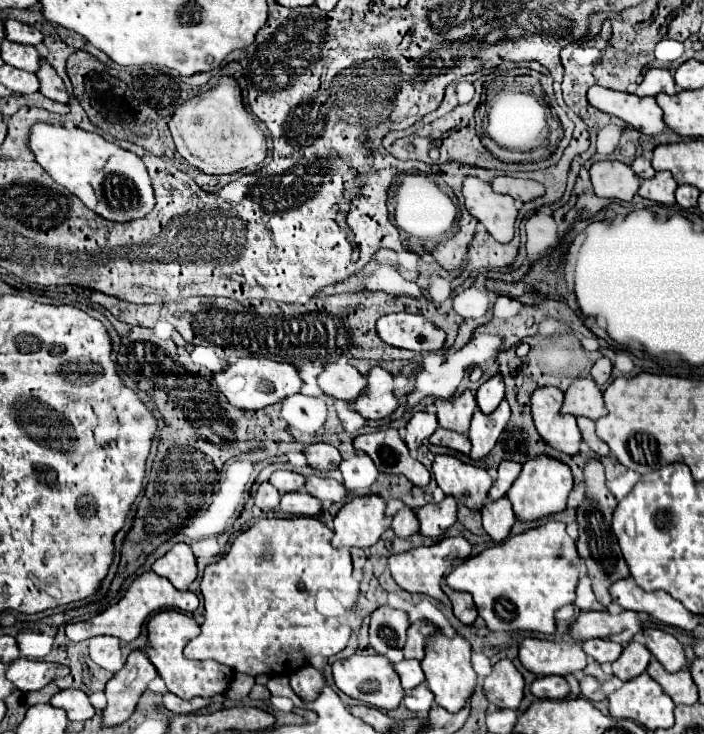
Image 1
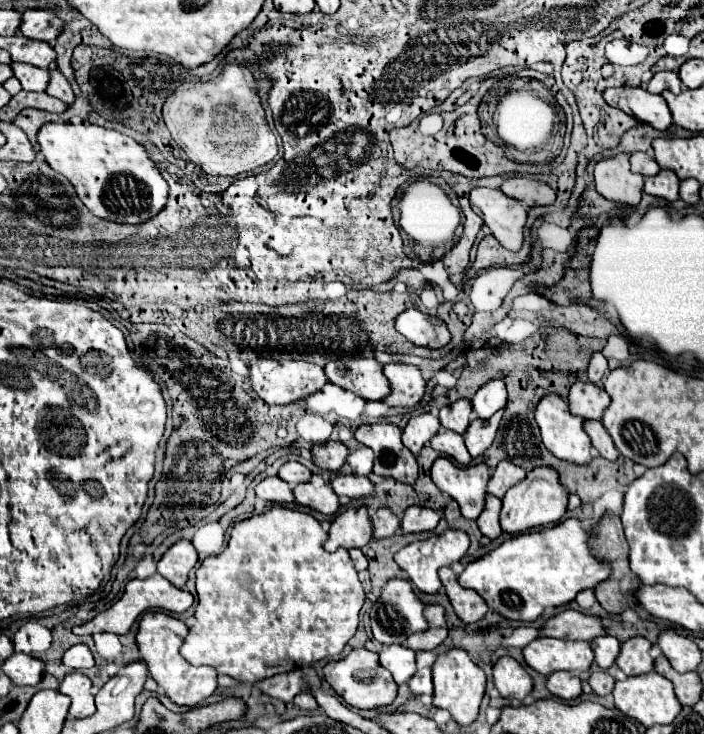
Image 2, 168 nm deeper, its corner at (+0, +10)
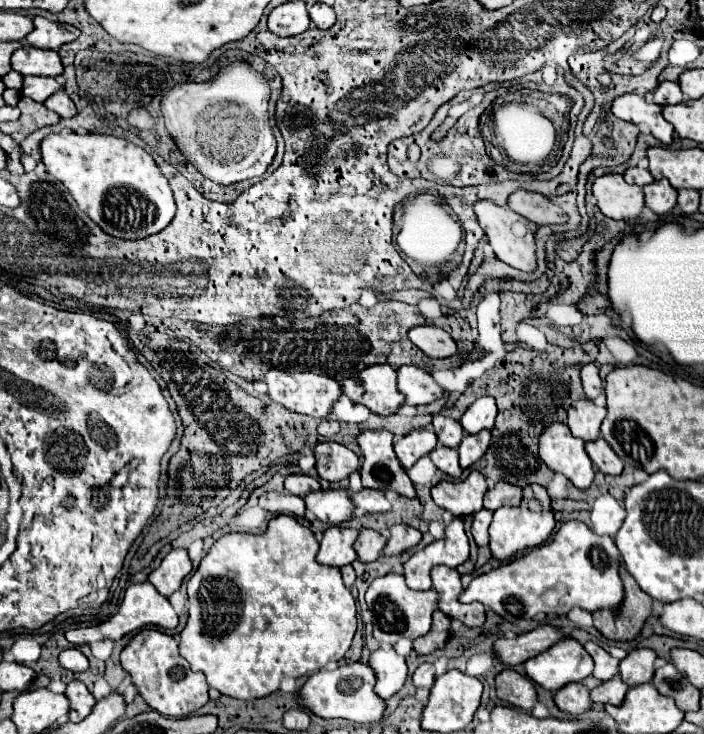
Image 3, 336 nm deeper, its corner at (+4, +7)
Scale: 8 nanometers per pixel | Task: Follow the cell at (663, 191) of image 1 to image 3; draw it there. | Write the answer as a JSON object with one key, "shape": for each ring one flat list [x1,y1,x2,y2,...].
{"shape":[[667,180,647,184,647,186,643,186,643,192,645,192,645,204,657,216,663,216,663,214,671,212,673,206,677,204,677,190,671,188,671,184]]}

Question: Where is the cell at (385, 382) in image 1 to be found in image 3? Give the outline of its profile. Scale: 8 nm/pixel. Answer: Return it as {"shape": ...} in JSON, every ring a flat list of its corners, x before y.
{"shape":[[401,366,397,370,399,390,405,394,405,404,419,406,443,398,443,388,429,372,419,366]]}

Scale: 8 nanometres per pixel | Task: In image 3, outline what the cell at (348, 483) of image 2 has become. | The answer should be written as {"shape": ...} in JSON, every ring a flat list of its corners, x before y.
{"shape":[[359,490,357,494,351,494,351,500,355,502,355,506,367,510,367,512,389,512,391,510,391,504,389,500,385,498,383,492,375,492,375,490]]}

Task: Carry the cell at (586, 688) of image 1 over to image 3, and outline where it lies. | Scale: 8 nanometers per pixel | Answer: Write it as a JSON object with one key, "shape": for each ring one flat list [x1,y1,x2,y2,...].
{"shape":[[613,678,613,680,607,680,603,684,599,684,595,690,591,690,591,698,593,702,601,702,601,704,613,704,613,706,619,706,623,704,623,698,627,694,627,684,619,678]]}

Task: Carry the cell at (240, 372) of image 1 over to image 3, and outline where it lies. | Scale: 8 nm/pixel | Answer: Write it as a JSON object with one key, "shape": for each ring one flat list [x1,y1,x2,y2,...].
{"shape":[[269,370,263,378,263,382,269,386,269,398,273,402,283,404,287,410,307,414,313,418,327,418,333,404,343,394,341,384,337,380,331,380,329,376,313,374,313,372,281,372,281,370]]}

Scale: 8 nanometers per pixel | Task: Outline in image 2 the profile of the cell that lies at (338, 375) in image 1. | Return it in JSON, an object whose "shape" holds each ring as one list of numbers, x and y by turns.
{"shape":[[341,357,331,359,323,369,331,383,369,401,381,401,389,393,389,381,375,359]]}

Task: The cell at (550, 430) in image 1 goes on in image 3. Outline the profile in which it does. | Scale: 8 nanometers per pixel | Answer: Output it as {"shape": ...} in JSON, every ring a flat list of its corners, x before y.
{"shape":[[551,424,539,438,539,456,553,470,563,474,575,488,591,486,595,470,585,452,585,442,571,436,565,424]]}

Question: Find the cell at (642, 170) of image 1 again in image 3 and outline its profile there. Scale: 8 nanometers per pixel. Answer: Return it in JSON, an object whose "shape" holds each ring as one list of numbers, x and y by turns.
{"shape":[[627,168,625,180,627,180,627,184,645,186,645,184,651,184,653,182,653,176,651,176,649,170,643,170,643,168]]}

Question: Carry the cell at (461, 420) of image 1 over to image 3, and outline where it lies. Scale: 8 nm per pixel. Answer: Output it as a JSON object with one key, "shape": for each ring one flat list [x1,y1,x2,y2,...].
{"shape":[[437,414,437,416,433,416,433,426,435,426,435,434,437,434,437,438,439,438,439,442,443,446,457,448,461,444,461,440,463,440,463,428,453,418]]}

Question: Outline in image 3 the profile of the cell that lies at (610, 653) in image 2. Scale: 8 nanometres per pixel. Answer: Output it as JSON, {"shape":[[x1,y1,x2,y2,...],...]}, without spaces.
{"shape":[[587,642,585,644,585,650,589,652,589,656,593,658,595,662,595,670,593,670,593,676,599,680,599,682,607,682,611,680,619,670,619,660,613,658,609,652,605,652,601,646,597,646,595,642]]}

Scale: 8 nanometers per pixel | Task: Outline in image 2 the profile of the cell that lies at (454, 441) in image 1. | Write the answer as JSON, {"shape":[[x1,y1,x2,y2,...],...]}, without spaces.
{"shape":[[441,429,433,439,431,447,447,457,453,457,459,465,469,465,471,455,467,453,467,447,463,445,463,437,459,433,451,433,447,429]]}

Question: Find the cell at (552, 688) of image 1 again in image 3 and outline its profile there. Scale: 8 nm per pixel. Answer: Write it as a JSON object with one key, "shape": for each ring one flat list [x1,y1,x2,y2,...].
{"shape":[[573,682,573,684,567,684,565,688,561,688,557,694,555,694,555,704,571,714,571,716,579,716,587,710,593,708,593,700,589,696,589,688,583,686,581,682]]}

